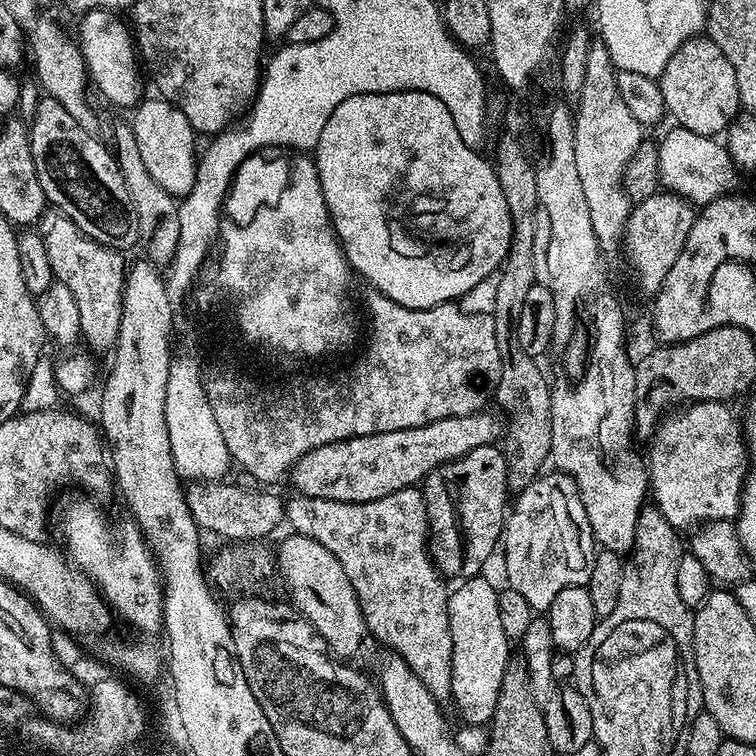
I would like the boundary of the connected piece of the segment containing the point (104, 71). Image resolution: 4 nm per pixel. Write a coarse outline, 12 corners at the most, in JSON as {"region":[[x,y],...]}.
{"region":[[105,8],[83,13],[78,45],[112,104],[139,105],[138,49]]}

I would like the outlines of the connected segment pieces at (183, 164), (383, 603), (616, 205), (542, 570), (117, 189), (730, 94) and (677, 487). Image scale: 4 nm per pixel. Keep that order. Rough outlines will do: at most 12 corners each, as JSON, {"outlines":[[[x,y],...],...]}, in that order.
{"outlines":[[[145,99],[130,123],[154,182],[183,198],[198,136],[169,100]],[[423,491],[299,494],[286,520],[346,570],[369,633],[452,694]],[[593,39],[574,108],[574,159],[596,241],[619,249],[624,171],[642,126]],[[559,470],[504,521],[507,587],[540,614],[596,561],[578,486]],[[54,98],[30,119],[49,205],[107,248],[141,243],[109,145]],[[687,40],[658,79],[667,115],[716,138],[741,115],[734,66]],[[719,400],[669,415],[646,457],[677,530],[735,521],[750,453]]]}

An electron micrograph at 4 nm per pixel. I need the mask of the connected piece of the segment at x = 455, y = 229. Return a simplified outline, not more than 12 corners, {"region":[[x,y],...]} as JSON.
{"region":[[371,92],[314,149],[353,273],[403,308],[508,257],[495,167],[429,92]]}

